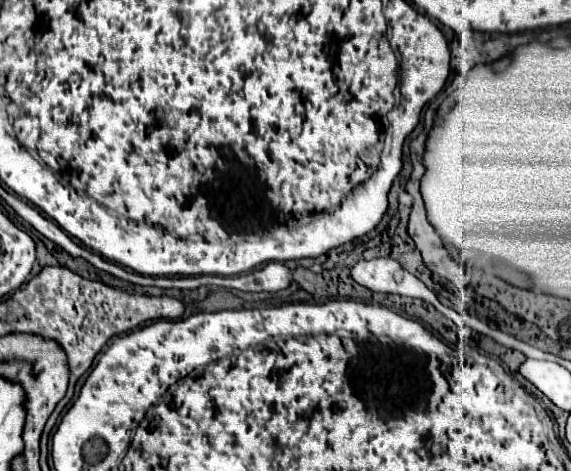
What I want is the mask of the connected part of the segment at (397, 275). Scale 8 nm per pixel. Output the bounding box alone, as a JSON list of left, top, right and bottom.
[350,258,440,308]

